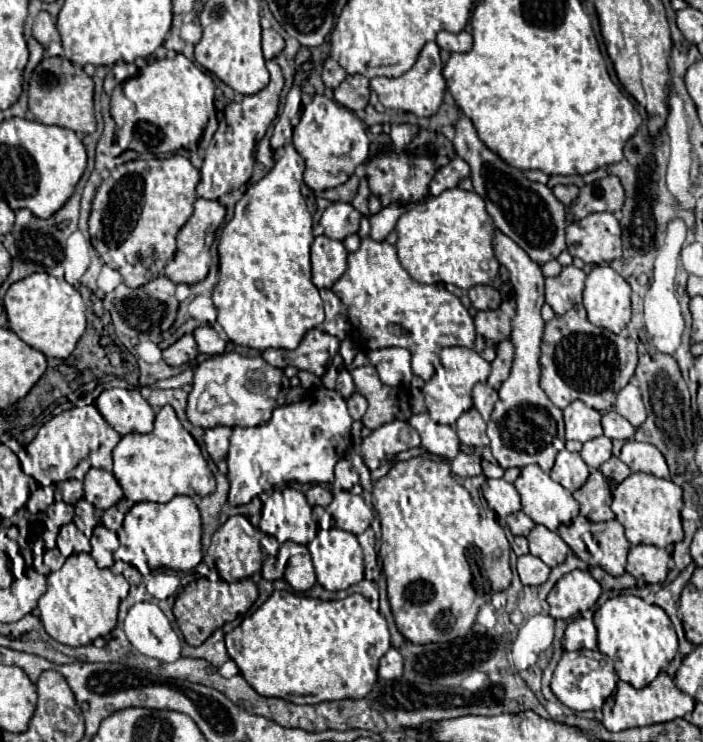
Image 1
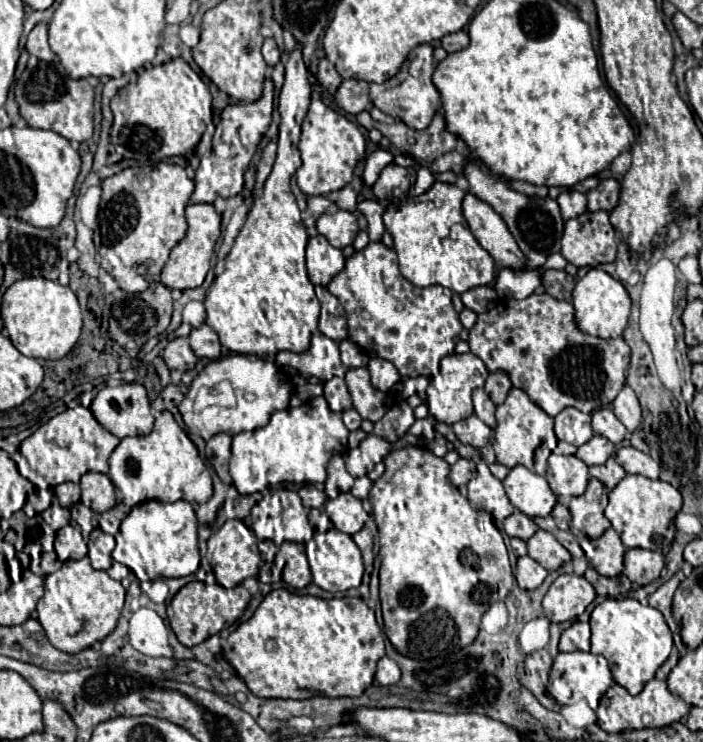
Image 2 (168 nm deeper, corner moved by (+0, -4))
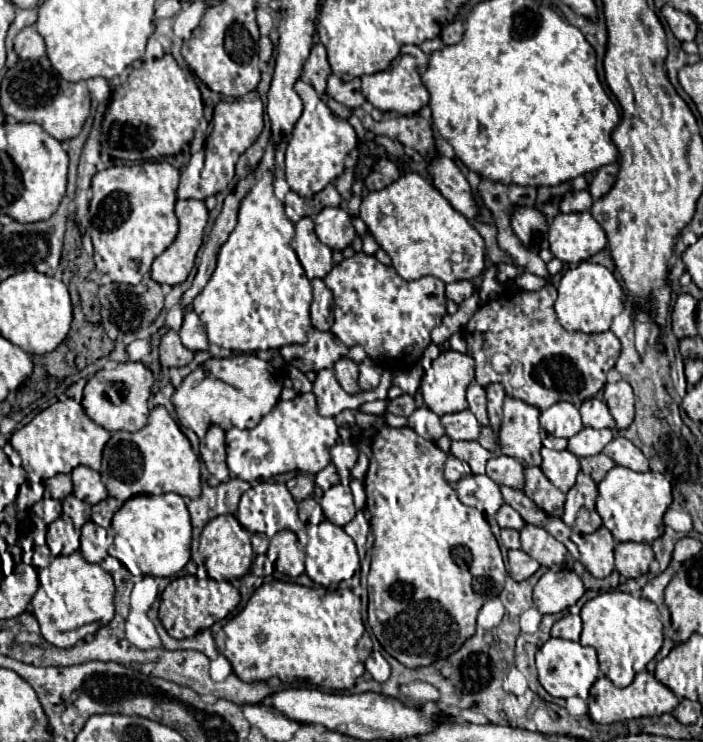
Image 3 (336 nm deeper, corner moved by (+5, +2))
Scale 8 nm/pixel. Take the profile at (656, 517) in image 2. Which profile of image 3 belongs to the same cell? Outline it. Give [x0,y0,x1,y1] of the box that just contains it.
[596,465,672,543]

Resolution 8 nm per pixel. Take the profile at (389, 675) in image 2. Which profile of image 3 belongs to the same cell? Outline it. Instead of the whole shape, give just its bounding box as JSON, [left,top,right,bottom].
[366,651,390,683]

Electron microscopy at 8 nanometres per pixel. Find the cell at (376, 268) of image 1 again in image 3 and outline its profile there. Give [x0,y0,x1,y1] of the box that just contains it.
[324,251,446,371]

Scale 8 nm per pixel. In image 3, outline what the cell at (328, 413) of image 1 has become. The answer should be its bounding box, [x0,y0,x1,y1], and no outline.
[226,393,338,483]

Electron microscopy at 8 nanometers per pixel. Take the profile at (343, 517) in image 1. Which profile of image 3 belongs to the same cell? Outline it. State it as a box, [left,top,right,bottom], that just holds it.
[320,483,358,527]

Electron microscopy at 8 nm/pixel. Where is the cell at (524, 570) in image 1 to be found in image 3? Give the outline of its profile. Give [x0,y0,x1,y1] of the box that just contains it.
[508,549,538,581]

